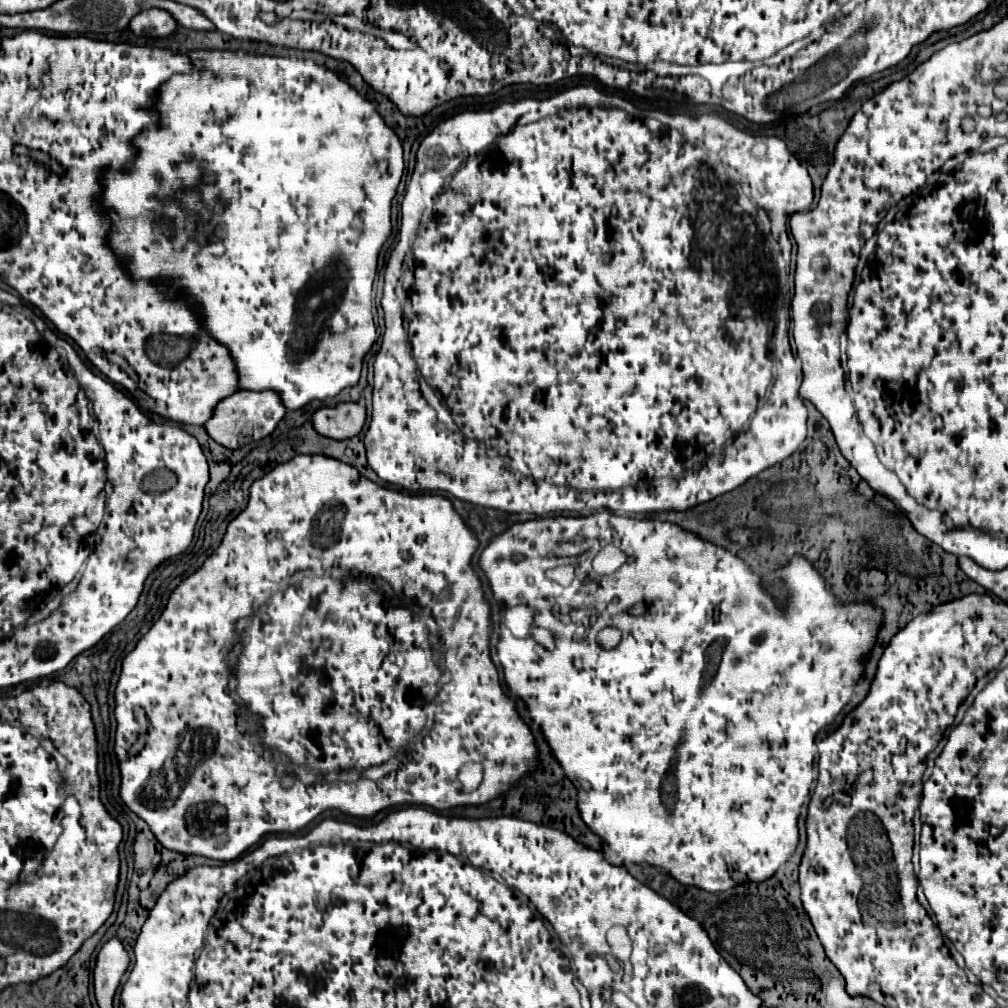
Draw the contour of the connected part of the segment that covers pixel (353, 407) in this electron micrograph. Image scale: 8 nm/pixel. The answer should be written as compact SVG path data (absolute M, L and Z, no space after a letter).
M340 403L336 407L322 407L312 415L314 429L330 439L350 439L362 431L366 409L358 403Z

